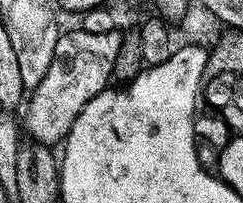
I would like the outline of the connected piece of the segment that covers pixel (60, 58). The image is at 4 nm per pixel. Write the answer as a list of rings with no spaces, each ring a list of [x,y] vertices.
[[[75,28],[67,34],[66,31],[59,33],[56,52],[52,52],[52,64],[48,64],[43,80],[31,91],[24,128],[33,141],[47,145],[65,143],[72,124],[76,124],[76,116],[80,116],[87,104],[111,85],[113,61],[122,37],[117,29],[91,33]]]

